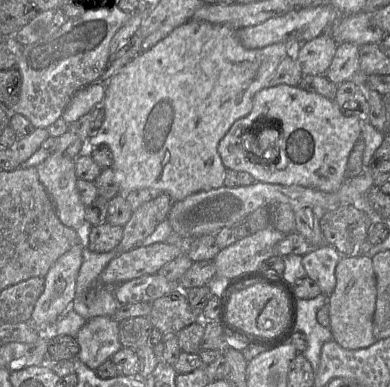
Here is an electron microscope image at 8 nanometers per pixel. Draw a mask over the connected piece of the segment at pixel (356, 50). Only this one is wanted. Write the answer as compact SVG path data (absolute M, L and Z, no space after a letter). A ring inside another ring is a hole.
M350 42L339 43L325 76L339 85L359 74L360 46Z

